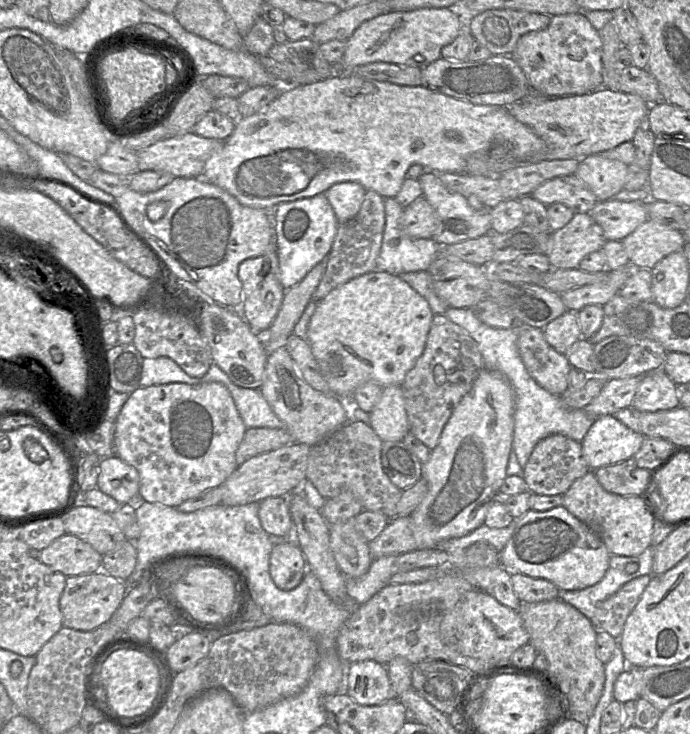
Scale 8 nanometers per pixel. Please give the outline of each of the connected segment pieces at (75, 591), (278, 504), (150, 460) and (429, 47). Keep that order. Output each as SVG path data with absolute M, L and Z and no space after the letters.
M100 570L91 574L67 576L60 598L63 626L79 631L94 630L108 622L127 594L127 584Z
M270 497L261 501L258 517L267 534L292 538L293 523L289 513L287 497Z
M209 382L197 385L169 383L149 387L139 387L130 394L129 399L123 405L115 421L114 454L138 471L140 478L140 500L149 503L161 503L169 507L177 508L184 501L197 496L201 492L222 485L234 472L234 470L238 467L235 458L236 451L245 435L246 430L247 428L243 423L230 392L226 386L221 383Z
M456 7L390 11L363 22L346 40L340 70L375 62L425 68L441 57L442 48L455 40L464 28Z

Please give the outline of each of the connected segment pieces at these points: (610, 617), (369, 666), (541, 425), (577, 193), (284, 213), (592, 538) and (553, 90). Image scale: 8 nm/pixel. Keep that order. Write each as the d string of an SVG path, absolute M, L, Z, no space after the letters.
M652 575L633 579L615 594L599 602L593 609L593 617L589 619L596 631L608 632L615 639L619 639L626 619L637 605L651 579Z
M373 660L357 661L348 664L348 692L360 705L379 705L391 697L387 668Z
M448 308L443 314L451 322L461 326L476 341L482 354L485 368L501 373L510 382L515 394L514 437L512 450L519 465L525 468L529 457L539 441L560 434L582 442L595 421L584 409L570 409L561 400L540 387L528 373L518 351L519 330L494 328L483 323L472 308Z
M574 174L548 180L531 195L546 206L560 203L574 213L587 213L599 202L586 184Z
M320 193L314 197L280 203L273 209L280 282L285 290L295 286L331 251L339 223L334 210Z
M563 506L547 511L528 510L521 518L515 519L515 525L511 538L500 552L500 565L511 575L520 573L543 578L560 590L575 591L597 584L608 570L611 554L601 538Z
M583 11L552 16L546 28L523 35L510 56L525 73L531 90L545 97L582 95L603 87L602 39Z

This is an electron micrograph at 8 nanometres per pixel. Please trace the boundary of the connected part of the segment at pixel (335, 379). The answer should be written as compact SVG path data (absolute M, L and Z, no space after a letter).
M371 271L340 285L317 303L308 326L307 341L332 394L351 401L353 392L367 382L376 382L382 387L401 385L425 349L433 317L427 300L399 275Z

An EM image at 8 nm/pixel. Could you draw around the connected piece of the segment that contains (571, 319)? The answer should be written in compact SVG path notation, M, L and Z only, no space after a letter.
M569 310L546 325L543 332L549 345L564 355L582 338L577 312Z

